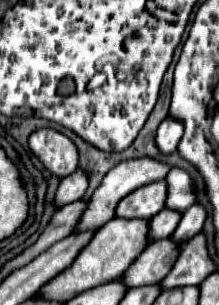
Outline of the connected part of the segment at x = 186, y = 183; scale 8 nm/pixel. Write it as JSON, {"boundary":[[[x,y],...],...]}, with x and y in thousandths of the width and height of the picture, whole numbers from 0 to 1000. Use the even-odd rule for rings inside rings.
{"boundary":[[[795,548],[767,567],[758,593],[767,593],[767,652],[758,652],[767,685],[849,692],[868,672],[895,666],[895,607],[858,561]]]}

